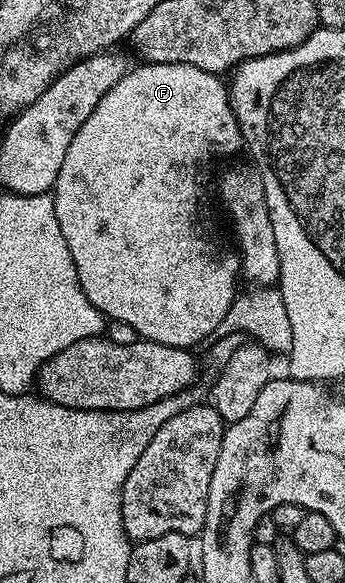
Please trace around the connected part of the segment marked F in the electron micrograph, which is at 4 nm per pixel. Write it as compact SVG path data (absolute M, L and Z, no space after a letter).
M142 62L137 66L139 68L131 67L124 78L120 78L120 82L116 82L116 86L112 86L112 90L108 90L108 94L104 94L104 98L94 104L92 114L88 114L84 126L76 130L76 138L72 138L68 154L64 154L60 174L52 189L56 222L60 222L60 234L64 234L64 242L68 242L68 254L72 254L72 262L76 262L76 274L88 302L92 302L92 306L96 306L96 310L100 310L107 321L115 320L132 326L141 339L190 350L220 325L240 292L240 257L233 247L225 248L214 240L206 240L205 234L198 232L198 203L202 200L202 191L206 188L206 179L210 176L214 160L232 155L238 147L243 147L244 141L234 108L230 105L230 93L221 75L187 64Z

